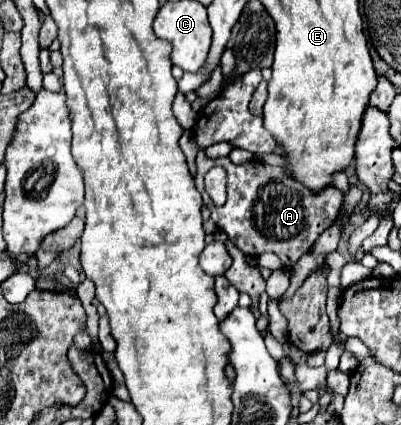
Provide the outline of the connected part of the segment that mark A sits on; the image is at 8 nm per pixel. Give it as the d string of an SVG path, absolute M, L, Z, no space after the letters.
M198 150L196 154L196 164L198 164L198 174L196 176L196 188L204 194L206 198L206 192L204 192L204 174L214 168L214 166L222 166L226 172L228 172L228 200L224 206L214 206L212 202L208 202L208 198L204 200L210 210L212 210L212 220L216 222L216 226L220 230L224 230L228 234L228 238L236 244L236 248L240 248L246 256L260 256L264 252L274 252L280 262L284 264L286 270L290 270L302 254L306 254L312 244L318 240L318 236L328 228L332 226L332 222L336 220L340 208L342 208L342 200L344 200L344 194L340 190L336 190L334 186L322 190L320 194L312 194L310 190L306 190L300 182L288 178L288 174L284 172L284 168L280 166L268 166L264 164L262 160L252 160L252 162L246 162L246 164L232 164L230 158L208 158L204 154L204 150Z

